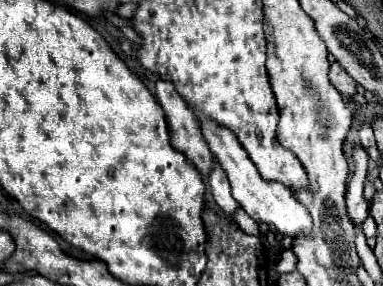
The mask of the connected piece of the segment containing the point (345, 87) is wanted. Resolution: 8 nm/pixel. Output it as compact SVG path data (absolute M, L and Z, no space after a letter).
M337 63L331 65L329 79L345 99L353 99L353 95L357 93L357 83L353 81L353 77L349 77L349 73L345 73L345 69L341 69L341 65Z

